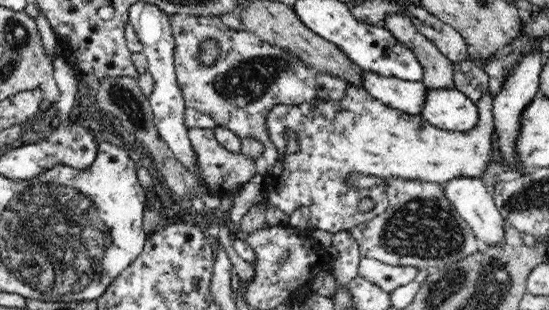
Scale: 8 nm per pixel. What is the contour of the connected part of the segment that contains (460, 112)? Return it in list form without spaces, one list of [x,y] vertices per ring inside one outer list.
[[[427,89],[420,115],[441,130],[465,132],[479,120],[479,105],[460,90]]]

